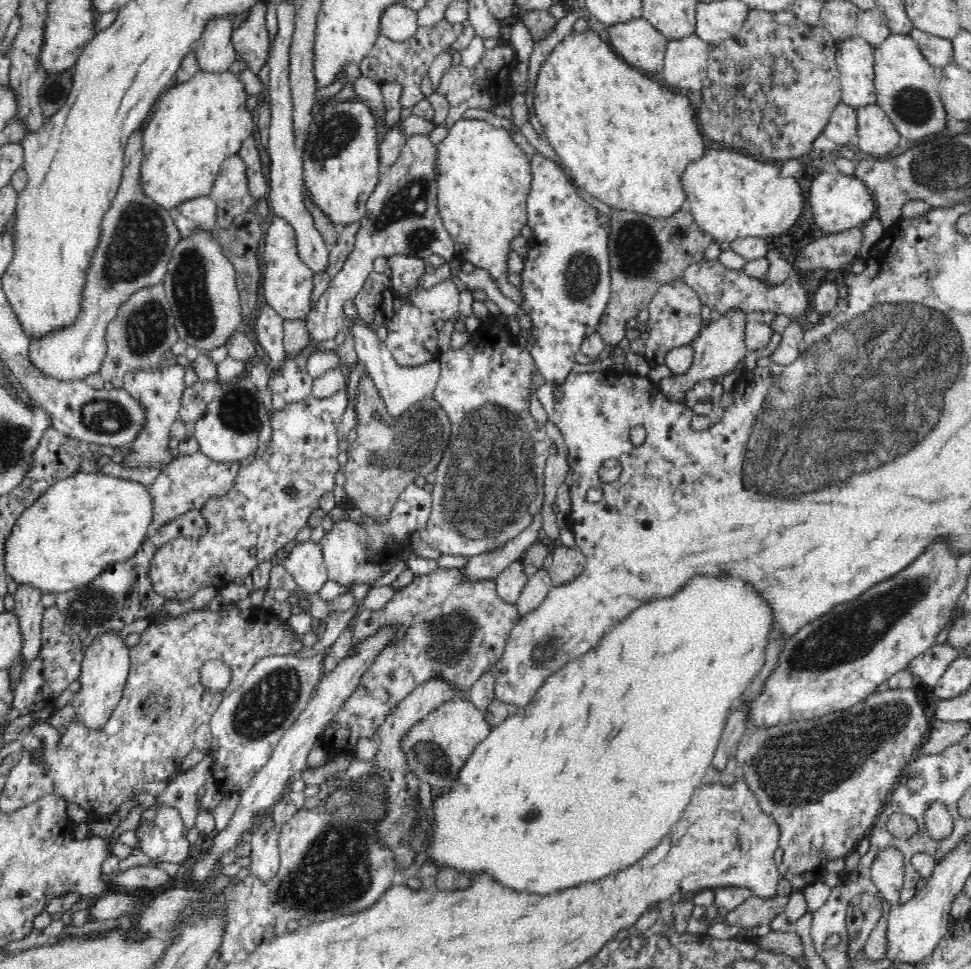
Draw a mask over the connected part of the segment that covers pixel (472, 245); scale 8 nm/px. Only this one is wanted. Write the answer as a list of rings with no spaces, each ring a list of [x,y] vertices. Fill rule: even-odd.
[[[462,118],[452,123],[444,140],[436,144],[437,155],[433,164],[437,188],[436,209],[454,243],[455,258],[464,262],[470,261],[474,266],[489,270],[498,279],[498,287],[502,294],[515,303],[520,302],[521,294],[519,288],[508,281],[506,262],[511,250],[510,243],[527,225],[525,203],[530,190],[531,166],[524,146],[512,132],[504,130],[496,123]]]

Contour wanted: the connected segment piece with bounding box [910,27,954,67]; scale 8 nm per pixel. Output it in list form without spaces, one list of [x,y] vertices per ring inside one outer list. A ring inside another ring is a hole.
[[[915,27],[910,36],[918,43],[922,54],[934,67],[944,67],[953,63],[954,51],[952,41],[948,38],[925,33]]]

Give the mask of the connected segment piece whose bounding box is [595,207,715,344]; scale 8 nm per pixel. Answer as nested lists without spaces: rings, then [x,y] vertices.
[[[612,207],[608,217],[611,293],[595,332],[604,342],[617,344],[627,334],[624,322],[646,308],[664,284],[682,280],[688,266],[702,260],[705,249],[715,239],[698,228],[685,208],[668,217],[654,217]]]

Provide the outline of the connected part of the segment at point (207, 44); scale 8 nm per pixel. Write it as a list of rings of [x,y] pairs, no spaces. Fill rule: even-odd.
[[[236,15],[212,18],[194,45],[196,63],[204,73],[219,74],[229,71],[235,62],[231,43],[231,30]]]

